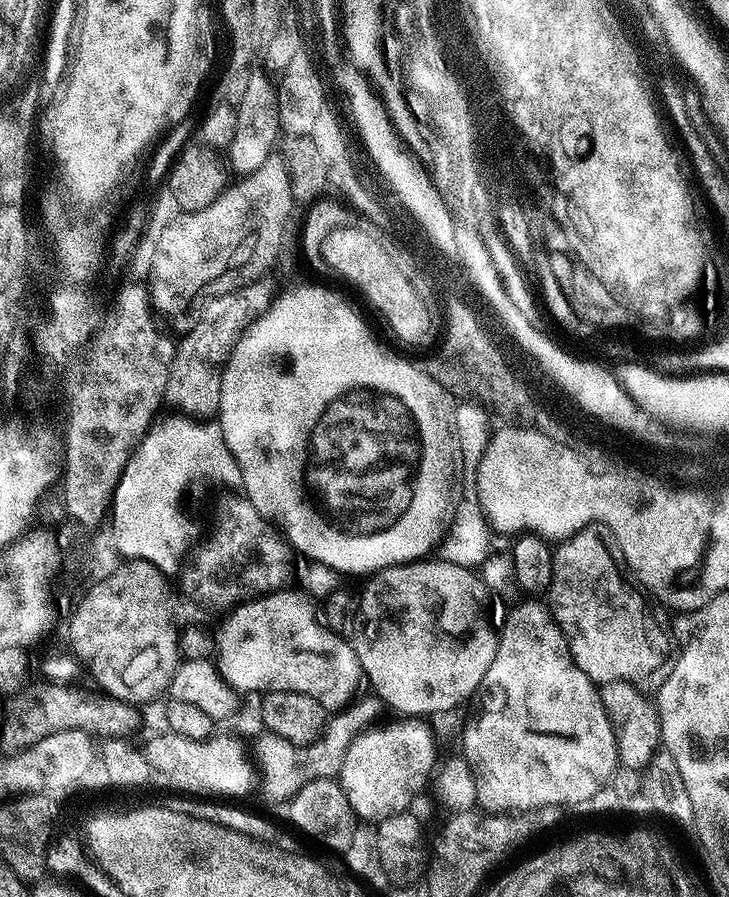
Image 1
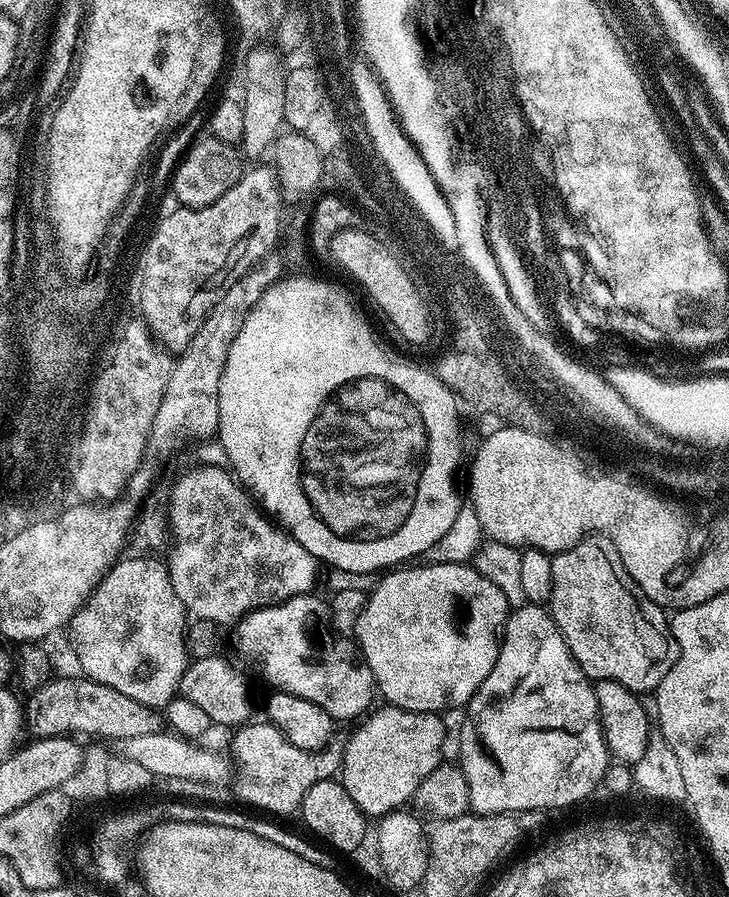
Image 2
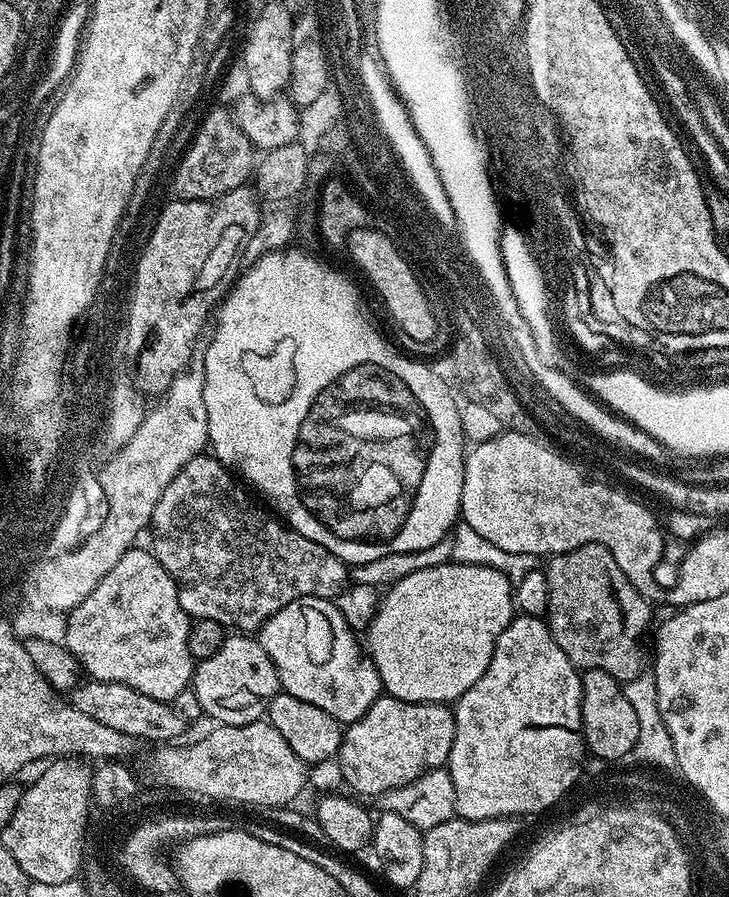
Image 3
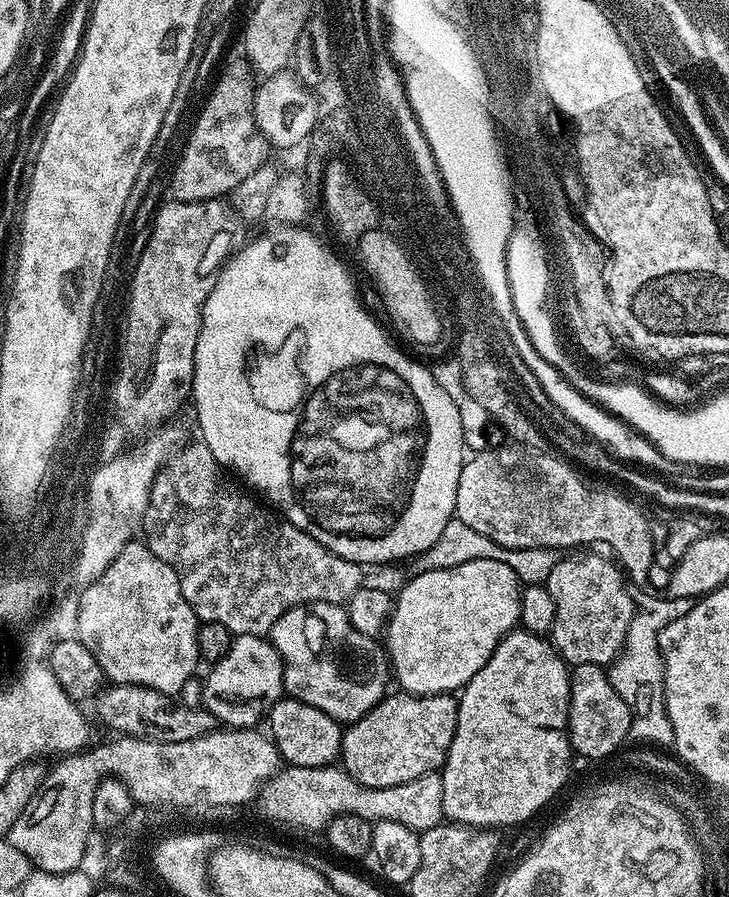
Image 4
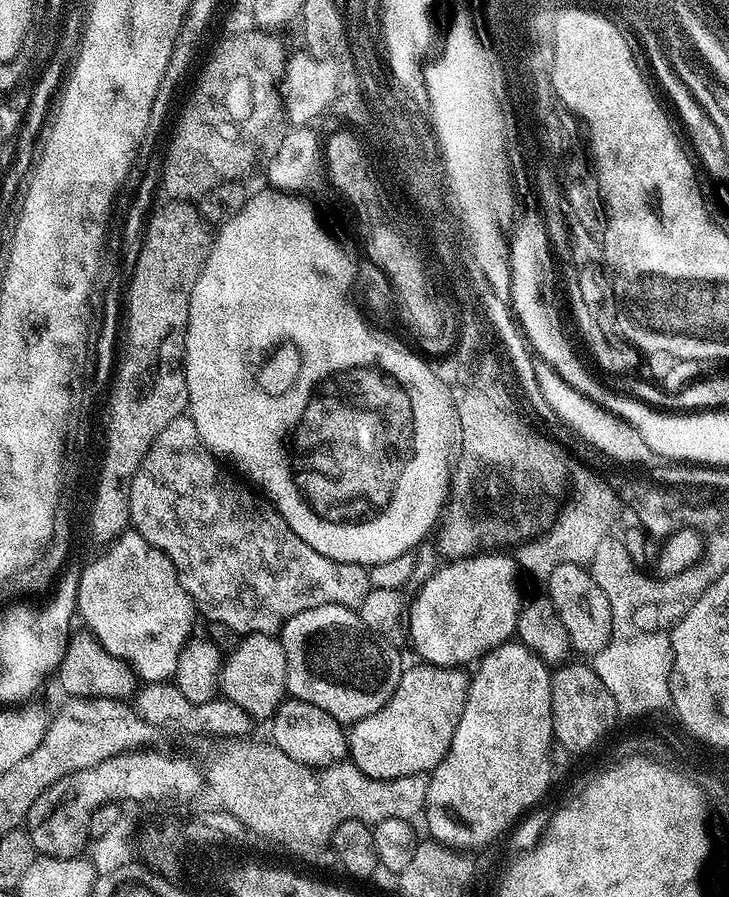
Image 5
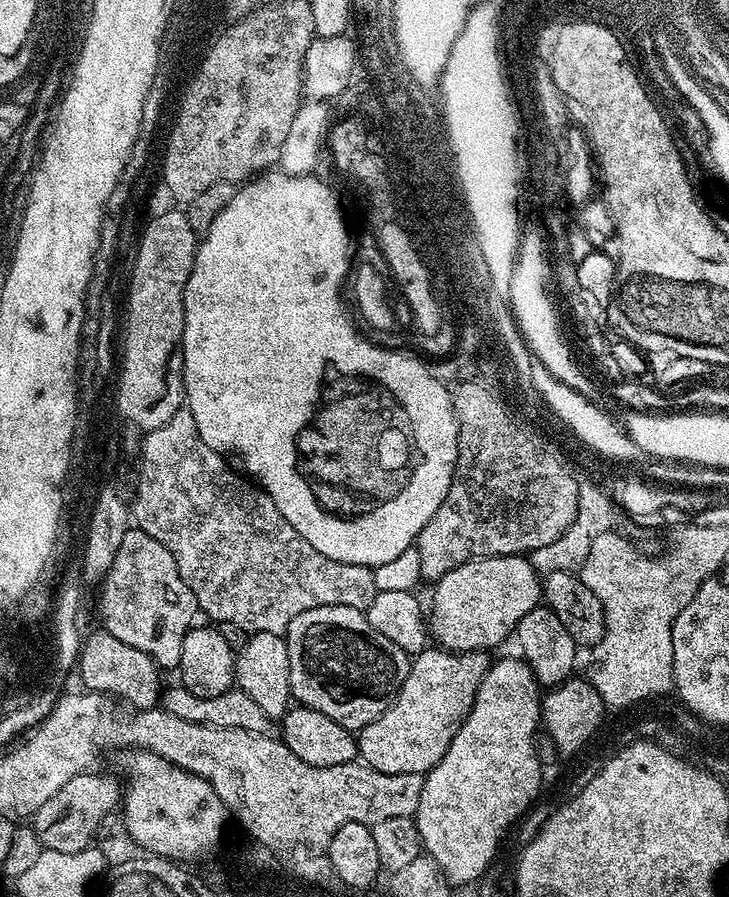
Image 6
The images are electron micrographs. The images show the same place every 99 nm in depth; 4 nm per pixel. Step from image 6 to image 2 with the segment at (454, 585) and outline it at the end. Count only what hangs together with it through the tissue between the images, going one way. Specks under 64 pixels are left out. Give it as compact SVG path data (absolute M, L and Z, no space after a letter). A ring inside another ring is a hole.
M421 563L421 568L408 568L412 566L400 566L395 570L388 570L376 584L376 589L370 592L366 606L356 623L354 633L355 643L358 645L364 663L370 666L375 687L385 696L389 705L397 708L405 708L411 712L434 712L443 713L443 708L456 708L467 705L472 695L486 682L486 674L494 670L494 662L500 653L500 637L504 635L504 623L508 621L510 611L510 598L502 592L489 578L484 577L471 563L457 564L428 564Z

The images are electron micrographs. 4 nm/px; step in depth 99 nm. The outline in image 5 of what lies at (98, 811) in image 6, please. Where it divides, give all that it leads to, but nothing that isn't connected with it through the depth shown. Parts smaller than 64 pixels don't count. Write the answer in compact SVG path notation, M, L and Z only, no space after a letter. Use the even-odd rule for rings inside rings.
M152 746L119 752L114 758L106 758L106 762L98 762L98 766L66 774L66 778L54 782L30 806L26 831L40 856L76 858L89 843L94 812L104 804L124 800L188 800L199 790L200 780L202 784L201 769L199 772L190 761L168 752L155 752Z

